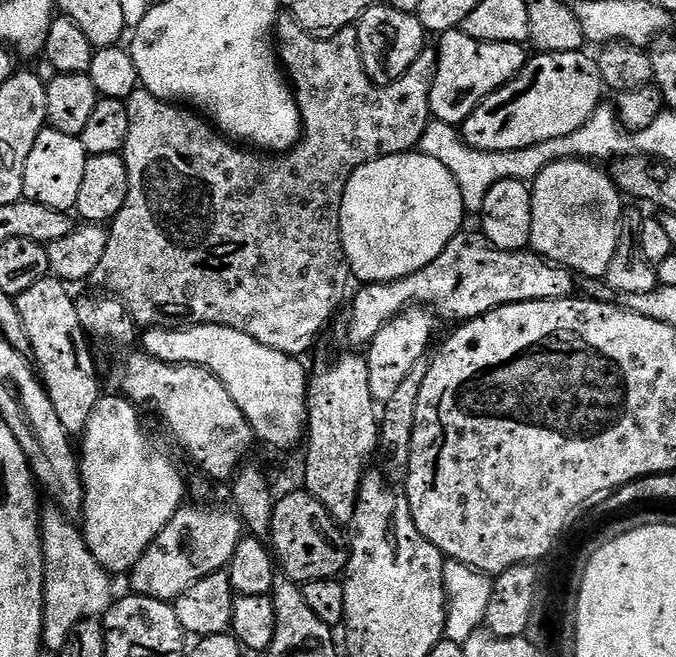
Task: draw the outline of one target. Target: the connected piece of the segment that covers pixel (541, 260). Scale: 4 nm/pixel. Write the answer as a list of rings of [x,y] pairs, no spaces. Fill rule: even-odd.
[[[461,230],[446,246],[446,250],[442,250],[442,254],[438,254],[438,258],[430,262],[430,266],[401,280],[391,280],[389,284],[360,286],[348,308],[348,340],[352,343],[349,345],[371,344],[378,330],[382,330],[386,322],[400,315],[413,302],[431,306],[437,317],[445,316],[448,320],[456,320],[455,322],[467,322],[502,306],[567,300],[577,295],[578,280],[572,269],[552,263],[535,250],[498,250],[491,247],[488,239],[479,231],[468,231]]]

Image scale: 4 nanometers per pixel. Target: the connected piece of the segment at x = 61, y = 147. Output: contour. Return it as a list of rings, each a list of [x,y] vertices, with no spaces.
[[[45,126],[38,138],[34,138],[30,158],[26,158],[23,199],[38,202],[38,206],[50,206],[50,210],[71,213],[78,202],[78,190],[82,190],[88,157],[79,136],[62,134]]]

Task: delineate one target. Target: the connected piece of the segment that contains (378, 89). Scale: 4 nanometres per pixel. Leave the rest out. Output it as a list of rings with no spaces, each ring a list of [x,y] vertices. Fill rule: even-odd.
[[[280,14],[276,18],[276,26],[274,29],[274,40],[278,45],[278,59],[286,73],[287,79],[292,85],[292,92],[296,95],[296,105],[300,111],[300,123],[302,125],[302,135],[300,141],[288,149],[287,152],[279,154],[257,154],[252,150],[245,150],[243,147],[237,146],[235,143],[229,142],[207,119],[201,118],[195,111],[189,110],[187,107],[181,106],[175,102],[159,100],[154,94],[137,90],[131,92],[126,101],[128,113],[130,114],[130,134],[124,143],[124,165],[126,166],[126,174],[128,175],[128,193],[126,194],[126,202],[122,206],[122,210],[118,210],[116,217],[110,221],[108,228],[108,241],[106,242],[106,254],[102,254],[102,262],[98,262],[98,270],[94,270],[92,280],[98,282],[104,280],[104,284],[109,293],[115,294],[119,300],[128,307],[128,312],[132,315],[132,320],[141,329],[150,328],[170,328],[173,326],[191,326],[193,324],[217,324],[223,328],[230,330],[238,330],[242,334],[246,334],[250,338],[254,338],[254,342],[258,342],[262,346],[270,346],[274,350],[278,350],[287,356],[303,357],[303,352],[308,351],[312,343],[316,340],[316,335],[323,330],[328,319],[335,312],[336,307],[340,304],[340,299],[344,296],[344,291],[348,288],[348,280],[350,281],[350,269],[348,260],[344,256],[344,247],[342,246],[342,238],[340,237],[340,207],[342,206],[342,198],[344,191],[348,185],[349,178],[354,174],[354,170],[358,170],[362,165],[369,164],[372,160],[377,160],[380,156],[393,156],[394,154],[402,154],[403,152],[413,151],[419,145],[420,138],[430,119],[430,90],[432,89],[432,79],[436,73],[436,53],[432,50],[426,50],[414,62],[414,66],[410,66],[410,70],[406,70],[406,74],[402,74],[402,78],[398,78],[393,84],[385,84],[383,86],[374,84],[366,74],[366,70],[362,66],[362,58],[360,57],[360,47],[358,46],[358,38],[356,37],[355,27],[349,26],[331,33],[323,38],[313,36],[312,33],[299,24],[290,14]]]

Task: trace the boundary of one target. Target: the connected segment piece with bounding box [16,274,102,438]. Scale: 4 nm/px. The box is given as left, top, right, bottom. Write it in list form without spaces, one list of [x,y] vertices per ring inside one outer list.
[[[49,274],[34,282],[30,290],[22,290],[22,294],[16,297],[16,305],[30,337],[31,359],[50,402],[54,402],[58,422],[66,426],[69,436],[76,438],[83,433],[86,422],[90,422],[90,414],[102,399],[102,391],[96,360],[88,349],[89,337],[84,335],[78,322],[76,300],[68,292],[71,292],[69,285]]]

